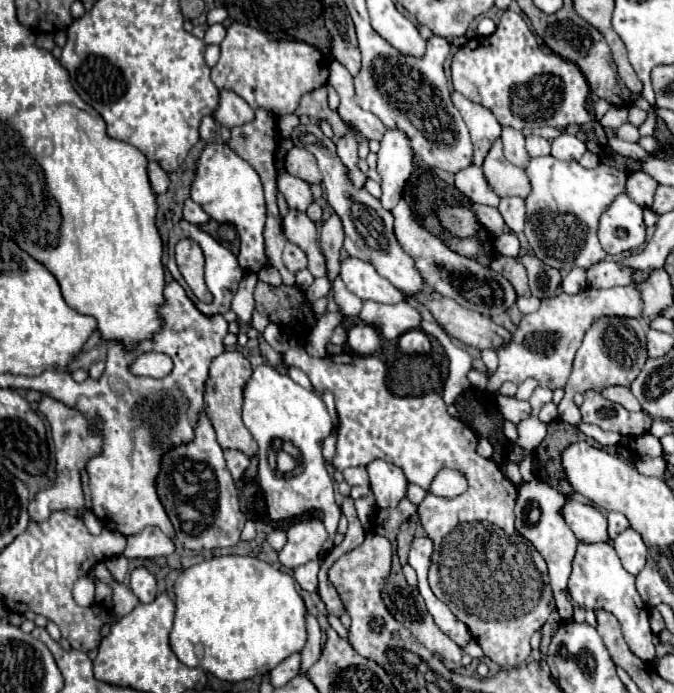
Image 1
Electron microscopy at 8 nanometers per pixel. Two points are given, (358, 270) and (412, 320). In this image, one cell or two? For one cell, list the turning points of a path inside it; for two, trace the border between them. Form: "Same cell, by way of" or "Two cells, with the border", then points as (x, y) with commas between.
Two cells, with the border (364, 301), (372, 300), (373, 302), (380, 302), (381, 304), (399, 304), (399, 302), (408, 300)

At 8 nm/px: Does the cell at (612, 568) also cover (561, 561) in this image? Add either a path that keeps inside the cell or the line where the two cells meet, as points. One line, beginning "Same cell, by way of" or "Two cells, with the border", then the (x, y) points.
Two cells, with the border (574, 605), (570, 599), (570, 595), (568, 595), (567, 589), (570, 573), (572, 572), (572, 563), (577, 551), (577, 546), (579, 545), (580, 541)

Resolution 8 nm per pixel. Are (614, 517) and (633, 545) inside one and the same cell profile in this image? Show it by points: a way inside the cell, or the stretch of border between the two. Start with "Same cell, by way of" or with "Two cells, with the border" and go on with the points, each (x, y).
Two cells, with the border (611, 542), (621, 532), (624, 532), (625, 530), (627, 530), (627, 528), (630, 527)

